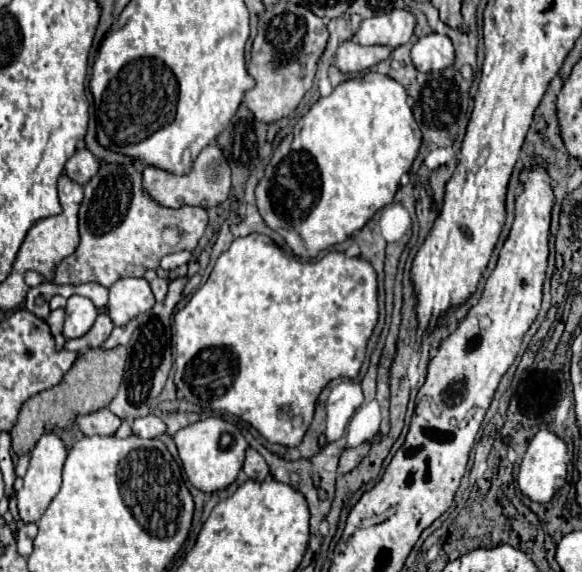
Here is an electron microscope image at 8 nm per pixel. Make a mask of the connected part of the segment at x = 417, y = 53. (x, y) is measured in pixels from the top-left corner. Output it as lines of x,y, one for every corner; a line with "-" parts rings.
429,34
417,40
411,50
411,58
417,70
431,72
431,70
445,70
453,66
455,52
453,44
443,34

